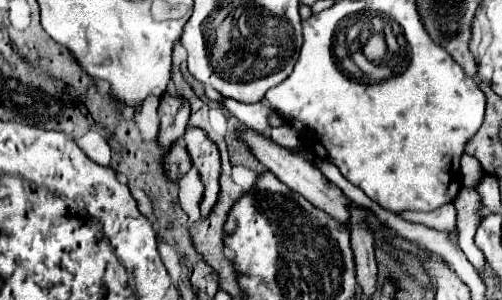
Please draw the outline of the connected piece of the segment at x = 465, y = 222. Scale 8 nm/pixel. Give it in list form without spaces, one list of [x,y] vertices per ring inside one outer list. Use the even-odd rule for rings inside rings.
[[[463,187],[459,191],[459,197],[455,197],[453,201],[455,209],[457,209],[457,229],[459,229],[459,247],[463,249],[463,253],[467,255],[467,259],[473,263],[473,267],[477,271],[483,269],[485,265],[485,257],[483,253],[479,253],[479,249],[475,249],[475,229],[479,225],[479,221],[485,215],[485,205],[481,201],[481,195],[477,189],[471,187]]]

